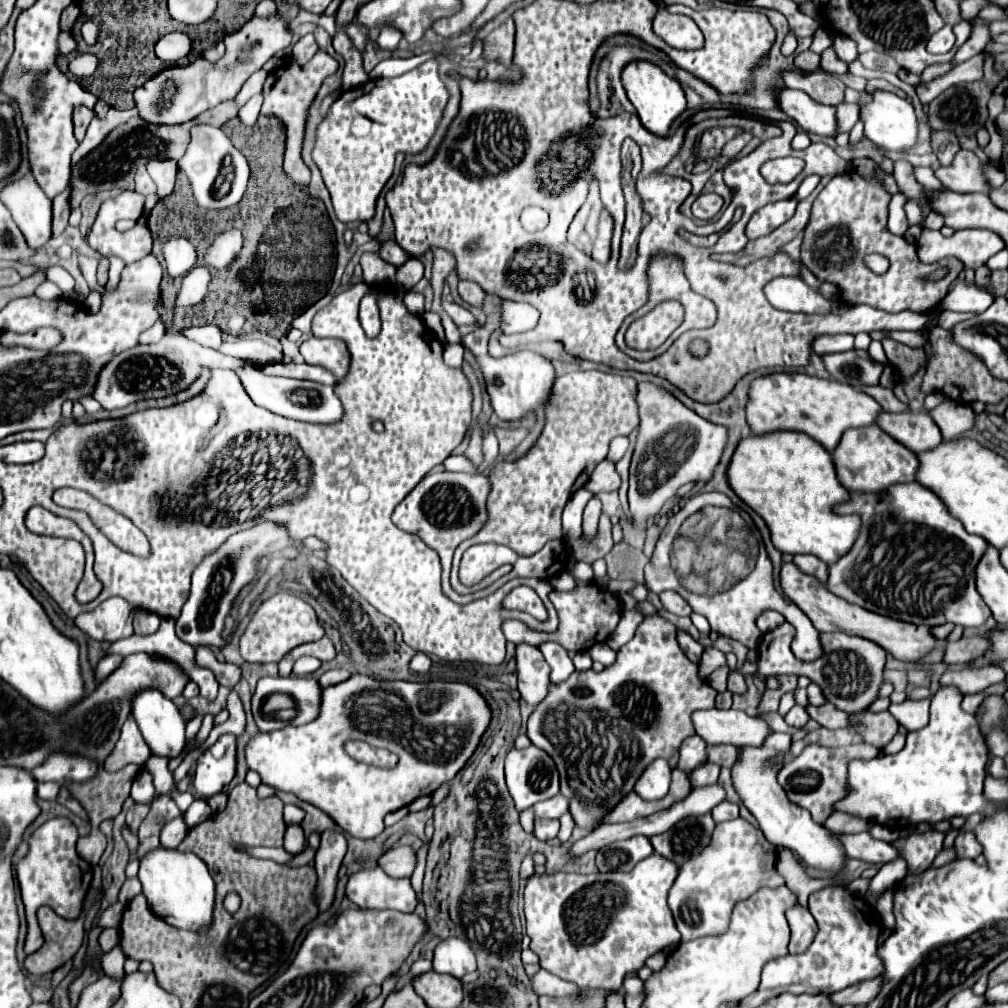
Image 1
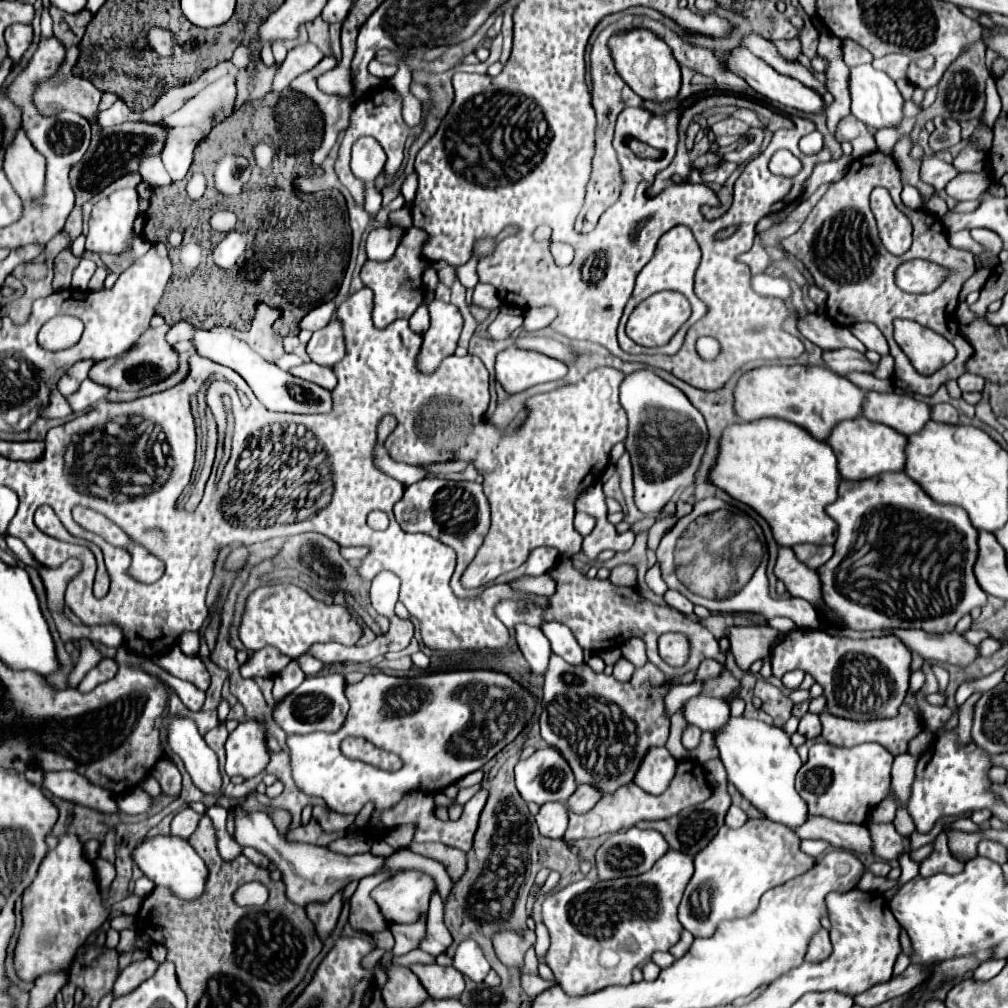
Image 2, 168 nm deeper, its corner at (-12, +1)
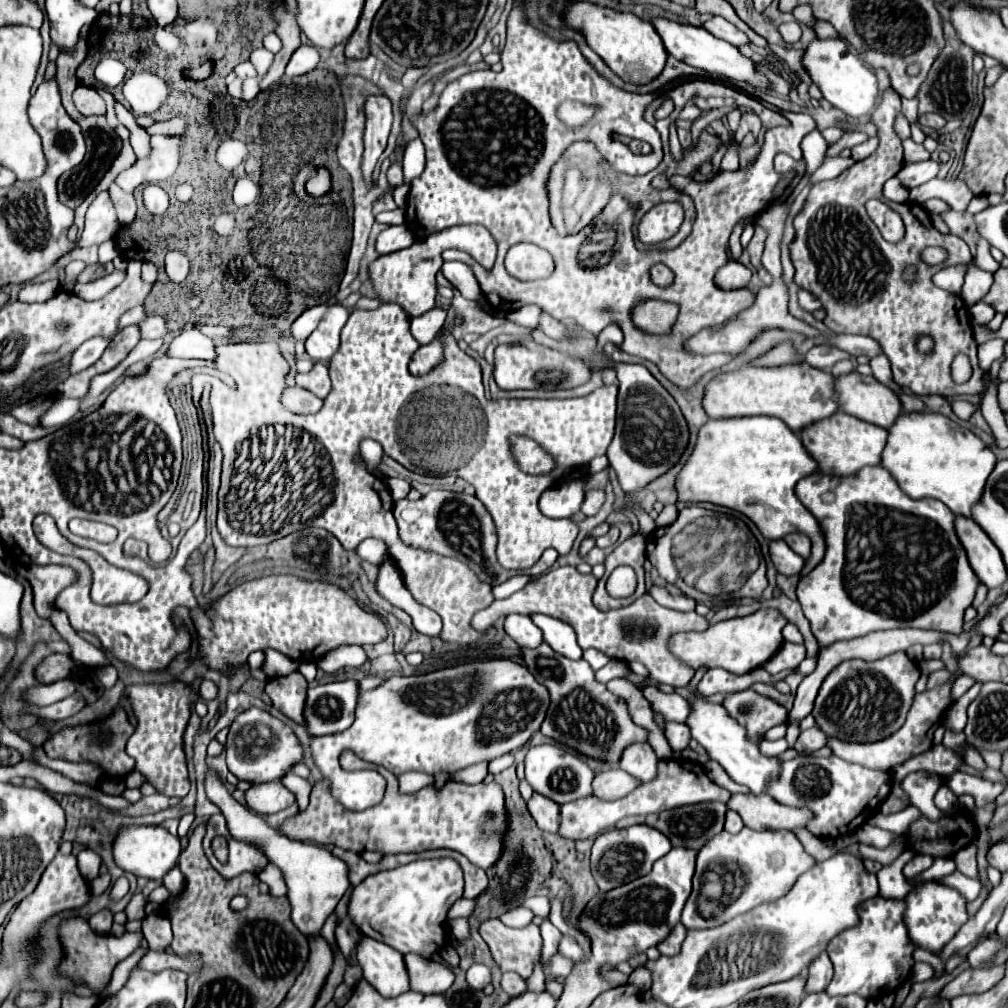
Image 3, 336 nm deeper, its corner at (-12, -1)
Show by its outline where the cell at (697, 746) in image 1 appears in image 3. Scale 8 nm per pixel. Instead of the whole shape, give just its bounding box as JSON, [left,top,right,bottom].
[665,721,691,751]

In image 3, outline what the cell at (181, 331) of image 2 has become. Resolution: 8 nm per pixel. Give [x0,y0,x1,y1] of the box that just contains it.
[139,315,167,339]

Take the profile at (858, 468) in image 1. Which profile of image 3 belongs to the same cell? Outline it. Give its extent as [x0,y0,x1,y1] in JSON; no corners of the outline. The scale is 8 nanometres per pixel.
[801,411,887,477]

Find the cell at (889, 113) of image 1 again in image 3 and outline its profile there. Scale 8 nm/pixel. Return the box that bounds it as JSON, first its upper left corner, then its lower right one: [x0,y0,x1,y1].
[801,37,879,119]

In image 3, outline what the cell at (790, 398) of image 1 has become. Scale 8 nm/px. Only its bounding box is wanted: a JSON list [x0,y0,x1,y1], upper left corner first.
[703,363,839,433]

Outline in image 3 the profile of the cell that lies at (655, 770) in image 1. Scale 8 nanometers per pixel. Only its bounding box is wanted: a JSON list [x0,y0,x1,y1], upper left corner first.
[619,743,659,783]

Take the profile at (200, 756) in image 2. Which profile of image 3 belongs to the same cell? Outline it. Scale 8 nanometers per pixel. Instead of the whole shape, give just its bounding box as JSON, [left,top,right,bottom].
[205,771,349,937]

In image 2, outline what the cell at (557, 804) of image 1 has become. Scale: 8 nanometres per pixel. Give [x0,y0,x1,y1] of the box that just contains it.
[565,785,601,813]

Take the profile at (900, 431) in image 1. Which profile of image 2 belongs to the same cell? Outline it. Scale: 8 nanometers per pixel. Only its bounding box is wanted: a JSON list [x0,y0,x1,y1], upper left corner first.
[863,391,931,437]

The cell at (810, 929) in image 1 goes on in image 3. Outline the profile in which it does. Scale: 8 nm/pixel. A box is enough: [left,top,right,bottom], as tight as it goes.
[805,953,833,993]

